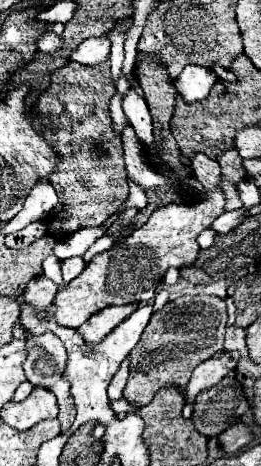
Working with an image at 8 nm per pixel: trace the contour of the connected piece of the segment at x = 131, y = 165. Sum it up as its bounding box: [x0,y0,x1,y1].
[122,125,174,189]

